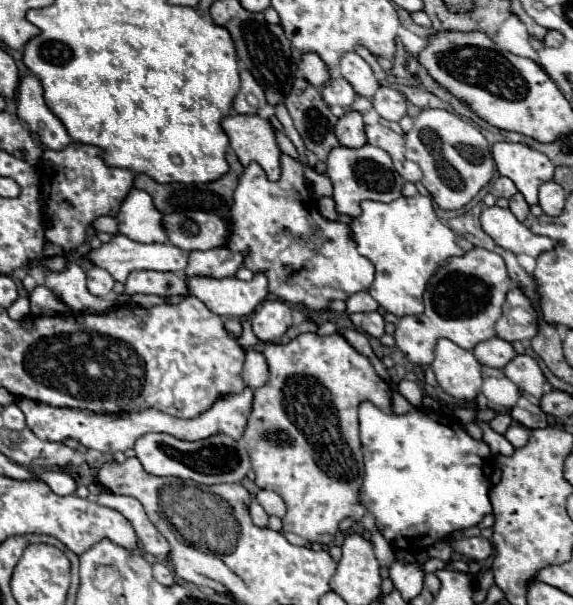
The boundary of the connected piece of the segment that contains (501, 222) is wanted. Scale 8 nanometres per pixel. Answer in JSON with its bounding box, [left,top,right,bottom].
[480,205,556,257]

